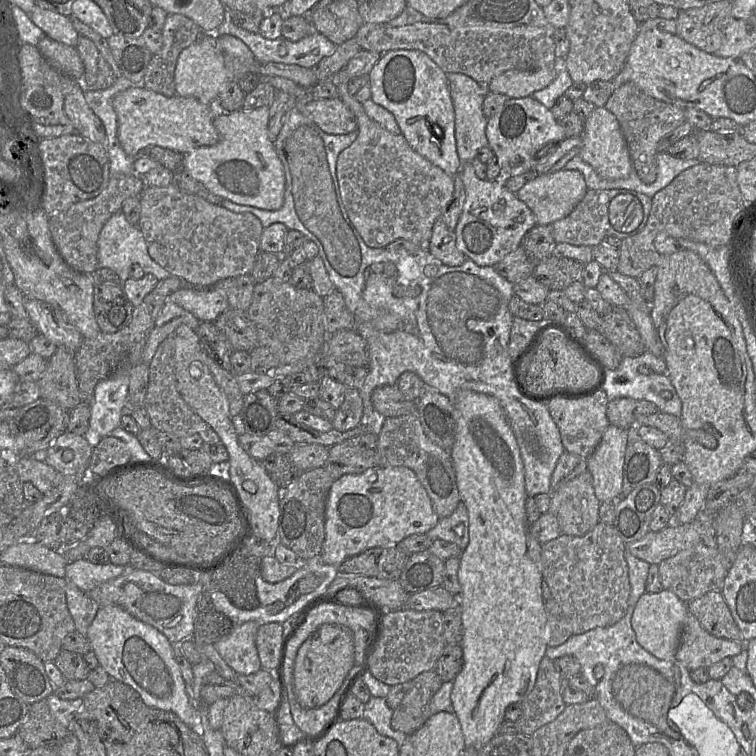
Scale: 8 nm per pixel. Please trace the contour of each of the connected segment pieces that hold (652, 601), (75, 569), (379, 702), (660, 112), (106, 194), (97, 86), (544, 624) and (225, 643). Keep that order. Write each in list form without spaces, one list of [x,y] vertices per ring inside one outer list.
[[[665,589],[658,593],[645,592],[639,598],[631,619],[638,643],[660,660],[675,660],[687,614],[687,603],[680,600],[673,592]]]
[[[85,559],[69,562],[65,579],[73,582],[79,589],[88,592],[99,584],[121,576],[129,566],[93,564]]]
[[[371,696],[364,706],[363,718],[372,723],[379,734],[393,738],[401,747],[408,735],[392,728],[393,711],[394,709],[387,705],[385,698]]]
[[[632,82],[615,89],[605,108],[619,121],[634,170],[645,184],[652,184],[657,178],[658,143],[666,134],[686,122],[685,110],[645,94]]]
[[[136,174],[109,175],[104,190],[96,197],[71,205],[68,209],[48,218],[53,243],[66,264],[73,270],[92,275],[98,269],[98,238],[108,219],[121,211],[126,199],[139,196],[145,189],[143,177]]]
[[[79,35],[76,49],[84,64],[84,74],[77,80],[85,91],[104,90],[111,87],[116,77],[92,40]]]
[[[461,390],[457,393],[454,403],[454,443],[450,450],[453,462],[456,483],[459,490],[460,502],[464,504],[469,515],[469,542],[460,556],[458,580],[461,585],[459,603],[462,607],[463,638],[461,647],[463,651],[463,666],[453,680],[451,701],[455,714],[460,722],[465,745],[476,749],[486,745],[497,733],[504,722],[505,711],[511,704],[522,702],[532,691],[539,669],[540,662],[548,647],[548,622],[545,611],[545,601],[542,597],[543,564],[542,544],[532,535],[531,524],[528,521],[525,504],[528,495],[525,488],[525,471],[520,449],[516,437],[510,426],[506,413],[500,402],[493,396],[471,390]]]
[[[254,621],[233,624],[215,643],[219,655],[237,674],[252,675],[262,669],[255,643],[259,627]]]

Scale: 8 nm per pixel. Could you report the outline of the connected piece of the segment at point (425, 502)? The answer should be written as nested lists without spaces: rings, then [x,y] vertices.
[[[405,466],[374,467],[360,474],[344,474],[329,490],[325,507],[325,540],[321,550],[324,563],[338,567],[346,559],[375,547],[397,545],[413,534],[426,534],[434,528],[439,516],[415,472]]]

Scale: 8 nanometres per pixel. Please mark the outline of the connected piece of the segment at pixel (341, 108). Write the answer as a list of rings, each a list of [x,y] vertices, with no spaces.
[[[310,98],[299,104],[300,111],[328,134],[343,135],[358,129],[357,118],[339,98]]]

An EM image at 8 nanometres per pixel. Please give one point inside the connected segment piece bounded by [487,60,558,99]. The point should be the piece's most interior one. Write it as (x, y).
(515, 84)

